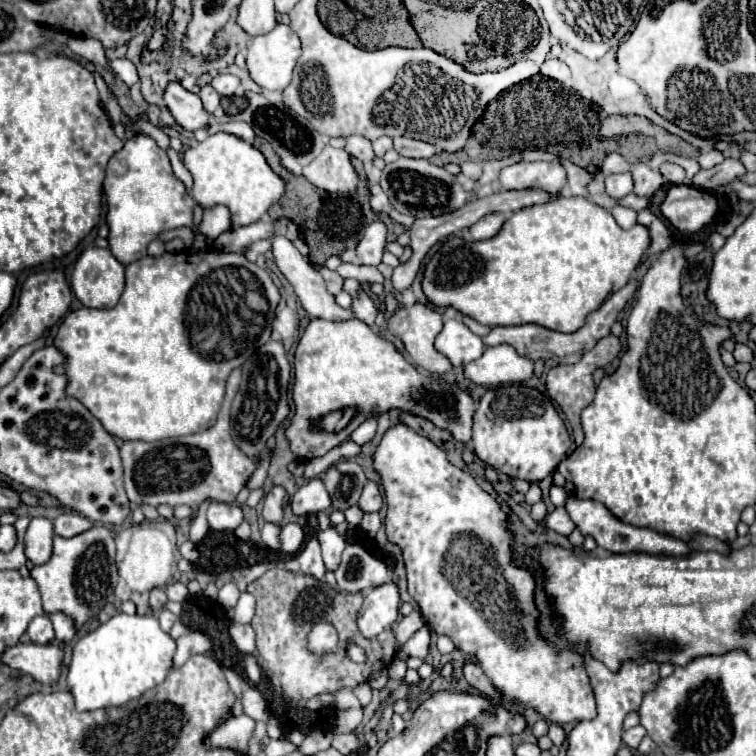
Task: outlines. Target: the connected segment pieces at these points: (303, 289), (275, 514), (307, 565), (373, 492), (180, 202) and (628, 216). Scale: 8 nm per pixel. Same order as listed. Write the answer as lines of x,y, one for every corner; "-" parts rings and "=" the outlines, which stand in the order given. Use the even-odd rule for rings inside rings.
276,235
272,239
272,253
274,253
274,261
280,269
280,273
288,279
288,283
292,285
294,293
298,295
298,301
300,305
312,315
312,317
322,317
322,319
334,319
334,321
340,321
340,319
350,319
352,317
352,311
350,309
342,309
336,305
334,297
326,291
326,283
322,279
322,275
314,269
314,265
310,263
310,259
306,259
304,255
300,255
300,251
294,247
294,243
290,239
286,239
284,235
=
274,485
270,489
270,493
266,493
264,497
264,509
262,515
266,521
272,521
276,525
280,525
282,521
282,499
284,499
284,487
282,485
=
312,537
300,551
298,551
298,561
302,565
302,573
312,575
316,579
324,577
324,561
322,561
322,553
320,553
320,543
316,537
=
368,481
368,483
366,483
358,505
360,505
360,509
362,509
364,513
380,511
380,507
382,507
382,495
380,495
378,483
374,483
374,481
=
132,135
122,151
110,157
104,177
104,195
108,201
106,221
110,227
110,251
122,265
142,259
148,243
156,239
160,231
192,225
194,199
184,193
184,183
174,177
166,151
148,135
=
614,205
614,207
610,209
610,213
612,213
612,217
616,219
616,223
618,223
620,227
632,227
632,225
636,223
636,215
634,215
634,209
630,209
630,207

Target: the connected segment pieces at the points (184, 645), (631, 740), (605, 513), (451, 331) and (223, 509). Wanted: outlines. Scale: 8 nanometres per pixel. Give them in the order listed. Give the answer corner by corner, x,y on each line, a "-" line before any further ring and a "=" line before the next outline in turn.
190,631
184,637
176,639
176,653
174,653
174,667
180,667
186,663
188,657
202,653
202,655
214,655
214,643
210,639
210,635
202,633
202,631
=
636,725
636,727
626,729
626,731
622,733
622,741
624,741
628,747
636,749
636,747
638,747
638,743
642,741
642,737
644,737
644,735
646,735
644,727
642,727
642,725
=
572,495
566,501
566,511
570,519
576,523
576,527
582,531
582,535
594,537
598,547
608,549
610,553
650,553
650,555
676,555
676,557
688,557
694,553
688,547
688,543
680,539
656,533
652,529
640,529
640,527
620,523
602,503
596,503
592,499
578,499
=
450,319
436,337
436,349
444,353
454,367
466,365
484,353
484,343
462,321
=
212,501
208,507
208,525
216,531
236,529
244,521
242,507
238,503
216,503

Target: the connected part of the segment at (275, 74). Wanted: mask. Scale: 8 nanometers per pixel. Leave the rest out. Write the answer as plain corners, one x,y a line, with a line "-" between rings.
278,23
270,33
258,35
258,37
252,39
252,45
248,47
248,53
246,53
246,63
248,63
250,77
262,89
282,91
292,81
292,69
294,69
300,53
302,53
302,43
300,43
298,35
292,31
290,25

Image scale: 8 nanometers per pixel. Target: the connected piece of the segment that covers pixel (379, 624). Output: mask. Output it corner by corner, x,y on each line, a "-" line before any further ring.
384,583
378,587
368,587
364,591
364,605
358,613
358,629
364,637
374,637
390,627
398,617
400,591
396,583

